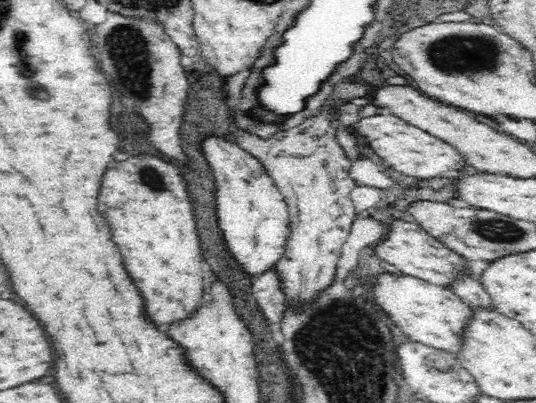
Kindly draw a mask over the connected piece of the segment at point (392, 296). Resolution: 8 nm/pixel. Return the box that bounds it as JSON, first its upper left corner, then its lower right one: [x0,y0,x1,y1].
[371,271,475,356]

